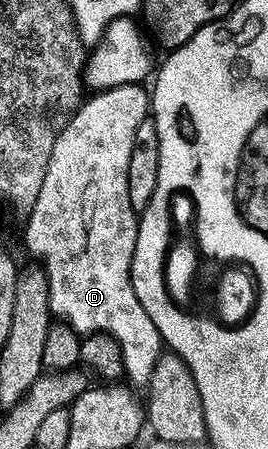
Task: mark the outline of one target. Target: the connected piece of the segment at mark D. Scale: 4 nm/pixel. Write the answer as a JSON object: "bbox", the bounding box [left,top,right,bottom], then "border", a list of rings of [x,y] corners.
{"bbox":[25,84,163,384],"border":[[[134,84],[131,86],[116,86],[110,90],[94,93],[89,97],[86,97],[81,105],[72,111],[70,118],[73,119],[62,130],[60,127],[59,133],[53,139],[53,151],[51,152],[51,160],[47,164],[47,176],[43,176],[43,188],[39,188],[39,196],[35,200],[35,208],[27,215],[26,222],[29,223],[25,226],[25,246],[35,257],[41,258],[37,260],[39,260],[46,276],[49,278],[50,315],[54,319],[62,318],[60,321],[80,336],[88,336],[98,332],[108,334],[121,348],[121,360],[127,378],[129,374],[131,381],[145,384],[148,383],[157,359],[163,353],[163,343],[161,341],[161,334],[155,328],[151,316],[147,316],[147,312],[143,312],[143,304],[139,304],[139,300],[135,296],[135,288],[129,279],[129,269],[131,268],[131,260],[135,252],[139,214],[138,211],[131,208],[131,196],[127,192],[127,164],[131,164],[131,143],[135,141],[135,131],[139,128],[139,124],[143,124],[145,118],[150,117],[151,94],[144,85]]]}

